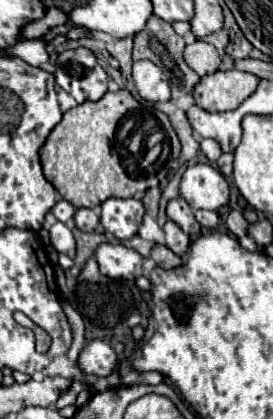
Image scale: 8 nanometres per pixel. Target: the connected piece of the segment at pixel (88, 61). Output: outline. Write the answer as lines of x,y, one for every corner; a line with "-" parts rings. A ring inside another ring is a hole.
86,47
62,51
56,67
56,83
78,103
98,101
108,91
108,75

